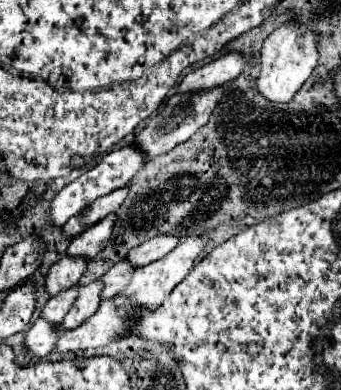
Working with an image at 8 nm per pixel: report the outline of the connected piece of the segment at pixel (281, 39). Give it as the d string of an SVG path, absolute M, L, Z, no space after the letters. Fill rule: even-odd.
M288 21L282 27L274 29L274 33L264 41L260 51L262 69L254 83L256 91L272 103L290 103L292 97L300 91L300 87L306 83L306 79L312 75L316 67L316 61L318 61L316 41L318 37L296 21Z

